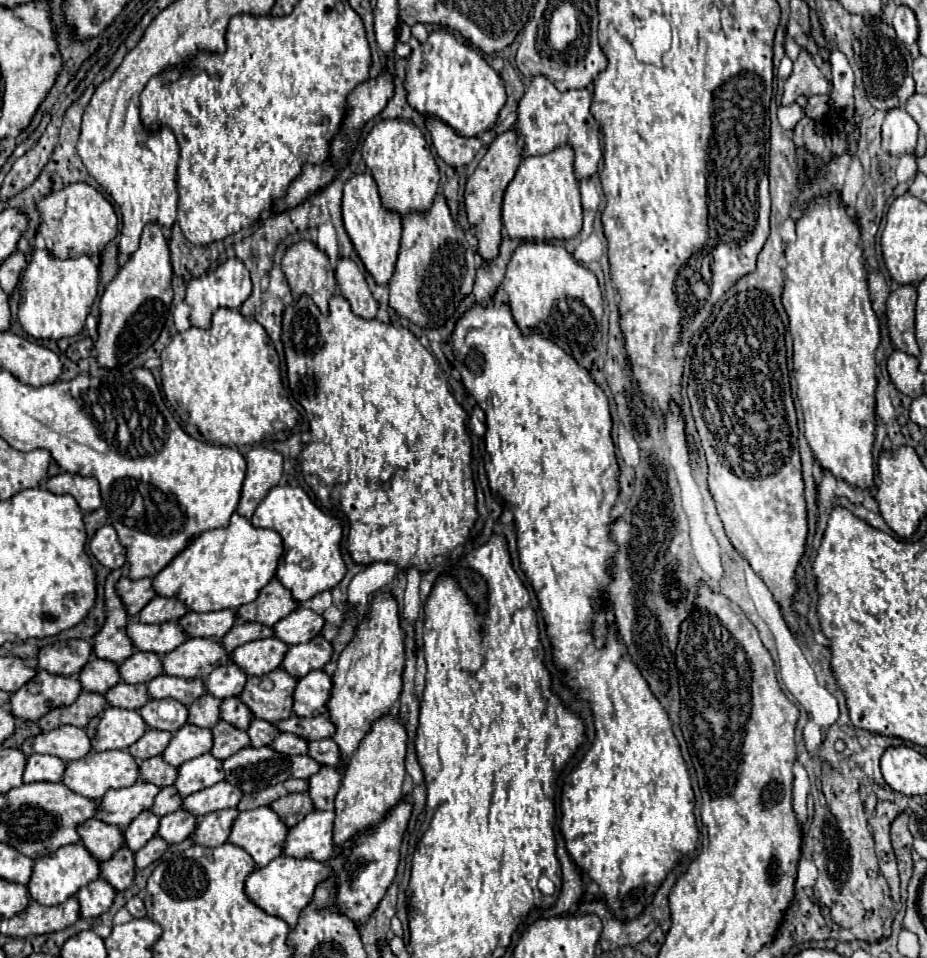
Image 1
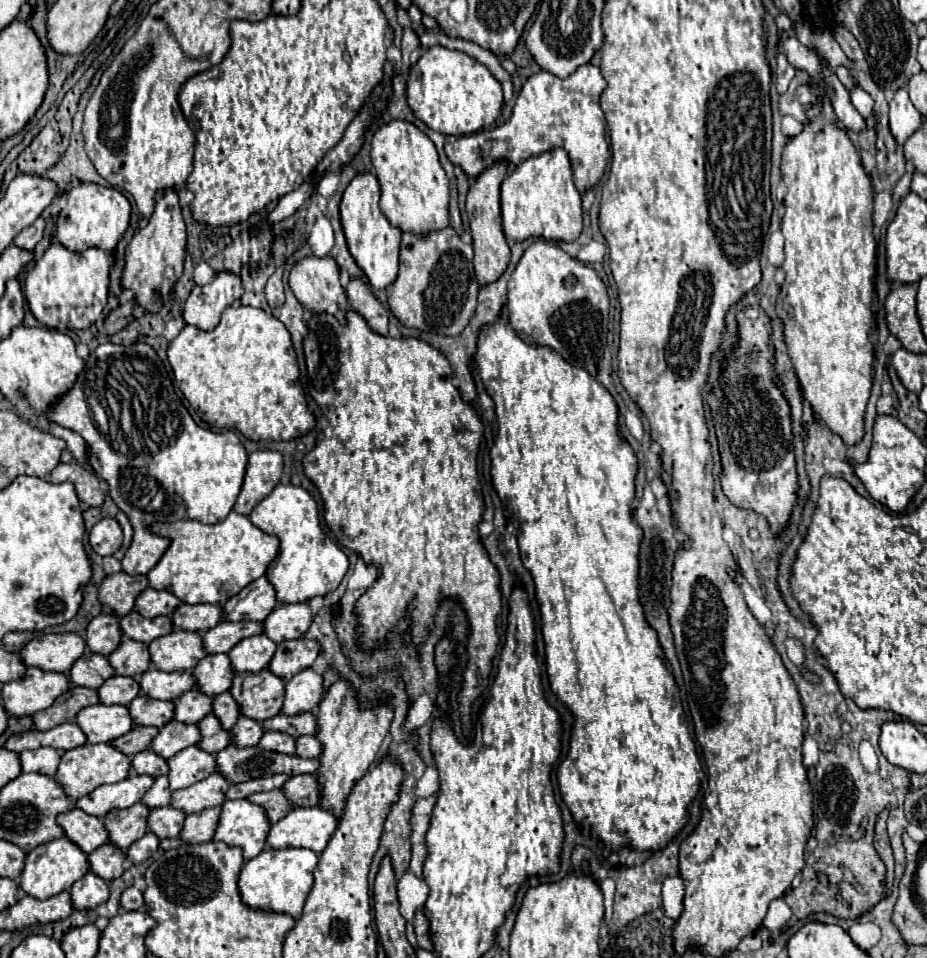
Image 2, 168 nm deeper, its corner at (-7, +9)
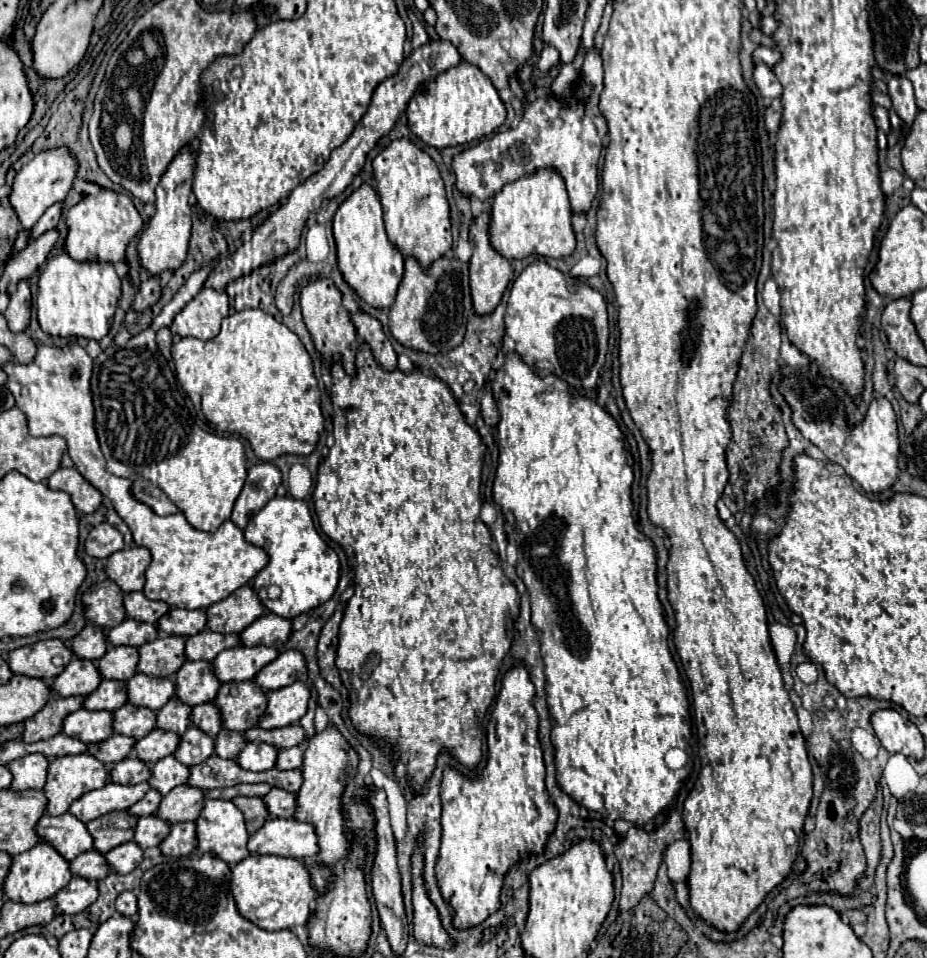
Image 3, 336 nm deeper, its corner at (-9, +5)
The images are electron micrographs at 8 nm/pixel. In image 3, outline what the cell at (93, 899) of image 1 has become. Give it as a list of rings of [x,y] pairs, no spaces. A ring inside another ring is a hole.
[[[73,877],[69,887],[61,889],[61,893],[55,895],[57,911],[59,913],[69,913],[69,915],[81,913],[91,903],[95,903],[97,897],[99,897],[99,891],[97,891],[95,883],[91,883],[91,881],[83,879],[83,877]]]

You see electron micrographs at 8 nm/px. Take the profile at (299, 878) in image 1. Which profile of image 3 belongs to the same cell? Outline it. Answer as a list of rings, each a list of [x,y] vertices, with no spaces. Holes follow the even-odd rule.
[[[253,853],[245,861],[237,863],[231,873],[231,893],[235,897],[237,909],[257,927],[267,931],[279,931],[307,923],[311,915],[311,903],[315,901],[317,891],[313,889],[305,861],[299,861],[295,857]]]

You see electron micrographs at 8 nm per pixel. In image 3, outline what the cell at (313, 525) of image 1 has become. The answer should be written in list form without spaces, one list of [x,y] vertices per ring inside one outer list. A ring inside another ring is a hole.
[[[291,495],[273,497],[249,521],[249,525],[245,527],[245,539],[265,549],[269,555],[269,563],[253,579],[253,589],[257,589],[263,605],[271,613],[293,619],[333,597],[339,583],[339,557],[317,533],[311,511],[305,501],[295,499]],[[271,585],[277,585],[281,589],[281,595],[277,599],[269,599],[267,595],[267,589]]]

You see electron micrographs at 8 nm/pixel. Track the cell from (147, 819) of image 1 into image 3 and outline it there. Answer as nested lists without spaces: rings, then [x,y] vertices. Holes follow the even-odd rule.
[[[111,811],[87,823],[87,829],[95,841],[93,847],[103,855],[115,849],[117,845],[131,841],[135,827],[137,817],[131,815],[129,811]]]

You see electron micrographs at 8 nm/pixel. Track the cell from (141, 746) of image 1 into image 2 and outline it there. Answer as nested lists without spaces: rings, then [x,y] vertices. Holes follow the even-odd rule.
[[[135,725],[129,733],[125,733],[123,737],[117,737],[115,741],[111,741],[111,745],[115,749],[119,749],[121,753],[135,755],[135,753],[145,751],[155,735],[157,735],[157,727],[137,727]]]

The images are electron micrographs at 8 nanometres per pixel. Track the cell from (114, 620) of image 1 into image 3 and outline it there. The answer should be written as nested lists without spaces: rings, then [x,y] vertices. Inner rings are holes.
[[[89,623],[71,643],[71,651],[81,657],[81,659],[89,659],[89,661],[97,661],[105,655],[107,651],[107,635],[105,631],[95,625]]]

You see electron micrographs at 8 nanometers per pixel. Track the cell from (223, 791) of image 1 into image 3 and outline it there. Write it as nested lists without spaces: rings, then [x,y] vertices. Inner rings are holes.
[[[179,785],[177,789],[171,789],[157,811],[157,817],[169,821],[169,823],[181,823],[181,821],[195,821],[201,815],[201,809],[205,807],[205,791],[191,787],[191,785]]]

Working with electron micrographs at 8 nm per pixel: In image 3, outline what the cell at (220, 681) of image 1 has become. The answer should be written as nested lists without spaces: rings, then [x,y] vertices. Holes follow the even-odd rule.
[[[187,661],[177,671],[175,695],[187,705],[209,703],[217,697],[221,681],[215,675],[211,661]]]

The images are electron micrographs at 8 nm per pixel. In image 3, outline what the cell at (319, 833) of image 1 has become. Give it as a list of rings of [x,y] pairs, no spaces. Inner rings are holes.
[[[269,819],[249,839],[251,853],[269,853],[279,857],[311,859],[319,853],[317,833],[311,823],[297,819]]]

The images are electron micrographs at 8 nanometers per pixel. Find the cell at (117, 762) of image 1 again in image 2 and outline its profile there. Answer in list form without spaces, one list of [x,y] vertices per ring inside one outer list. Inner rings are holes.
[[[85,743],[81,747],[69,749],[61,755],[55,781],[59,781],[59,785],[63,785],[63,791],[67,793],[67,797],[71,797],[71,801],[77,801],[99,785],[105,785],[105,783],[109,785],[109,783],[117,783],[117,781],[125,779],[129,767],[131,767],[129,763],[131,763],[131,759],[127,755],[119,753],[109,743],[97,743],[97,745]]]

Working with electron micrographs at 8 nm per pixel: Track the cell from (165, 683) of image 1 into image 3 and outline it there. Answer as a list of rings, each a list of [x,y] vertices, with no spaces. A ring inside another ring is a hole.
[[[135,673],[127,683],[127,695],[131,705],[157,711],[175,695],[175,679]]]

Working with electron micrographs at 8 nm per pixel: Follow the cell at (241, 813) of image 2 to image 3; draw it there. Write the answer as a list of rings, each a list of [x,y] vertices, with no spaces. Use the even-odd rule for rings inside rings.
[[[207,799],[205,801],[205,807],[197,819],[197,841],[199,841],[199,847],[197,847],[199,853],[213,851],[227,865],[237,865],[239,861],[247,859],[251,855],[247,849],[249,831],[245,825],[245,817],[243,817],[241,809],[231,801],[223,801],[223,799],[219,799],[219,801]]]

